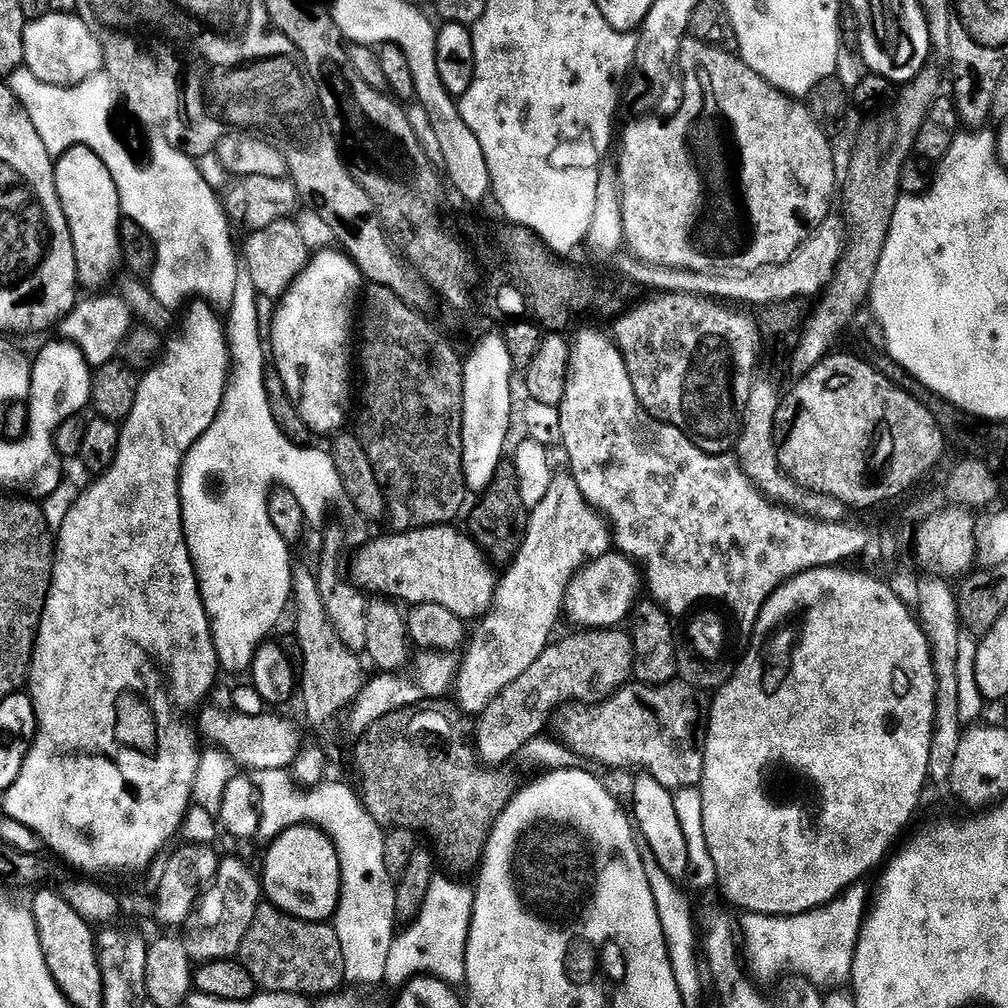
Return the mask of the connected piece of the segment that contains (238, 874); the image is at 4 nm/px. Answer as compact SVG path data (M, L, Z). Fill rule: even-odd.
M221 859L214 883L196 901L195 908L182 925L182 931L184 931L182 932L182 939L185 946L188 947L191 959L196 962L207 962L235 957L246 941L246 930L250 930L261 903L262 888L258 883L257 877L256 880L252 877L251 870L240 860Z

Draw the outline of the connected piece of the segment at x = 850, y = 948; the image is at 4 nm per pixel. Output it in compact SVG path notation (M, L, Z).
M857 882L852 885L851 888L848 889L847 892L844 893L843 896L832 901L831 904L824 905L823 908L815 908L814 910L810 910L809 912L802 912L797 916L776 916L776 922L780 922L778 924L778 930L776 930L776 934L778 934L778 938L776 938L776 942L772 944L772 954L770 954L770 970L766 972L766 974L762 974L762 982L772 982L775 981L779 976L784 976L788 973L800 973L804 974L805 978L808 980L813 980L816 984L832 984L828 986L836 986L839 980L847 981L852 974L852 963L854 962L854 958L856 957L856 947L858 946L858 942L860 941L860 932L864 928L864 917L870 907L870 892L864 889L865 885L863 883Z

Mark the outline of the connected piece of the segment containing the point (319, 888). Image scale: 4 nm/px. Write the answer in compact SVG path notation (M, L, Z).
M302 823L286 829L268 846L262 870L296 870L298 878L308 888L308 920L331 921L340 905L340 863L328 834L311 824Z

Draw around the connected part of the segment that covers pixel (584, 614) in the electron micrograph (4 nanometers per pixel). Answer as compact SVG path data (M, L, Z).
M612 550L577 571L567 590L565 615L577 627L588 630L617 627L632 614L640 596L639 586L642 586L639 567L625 553Z

